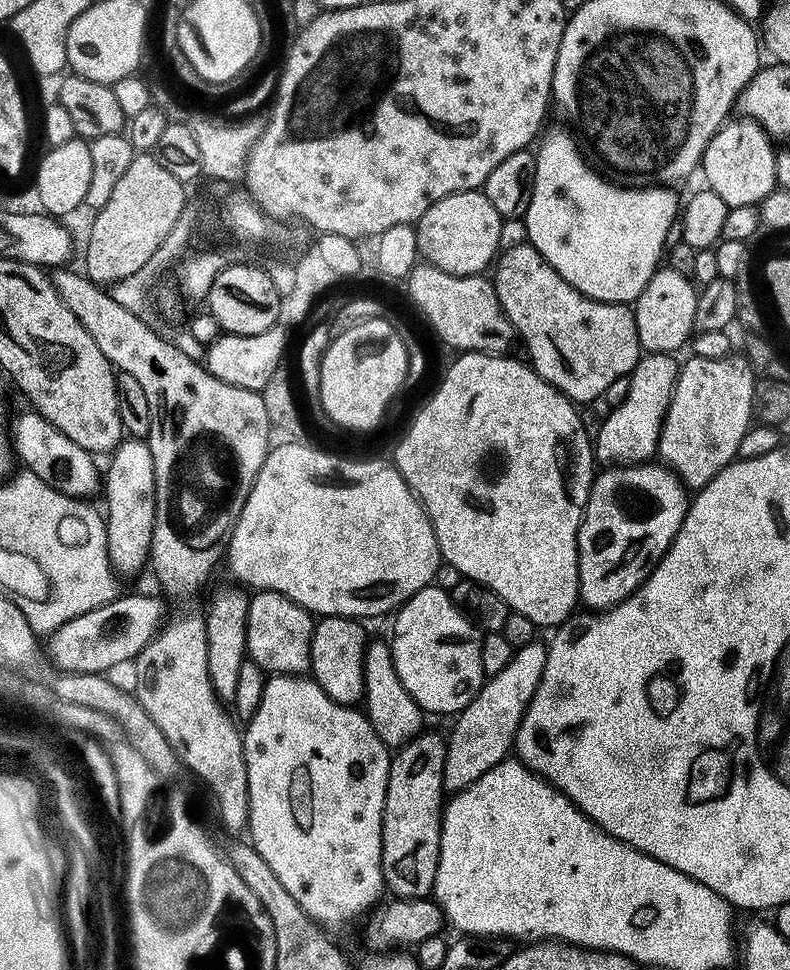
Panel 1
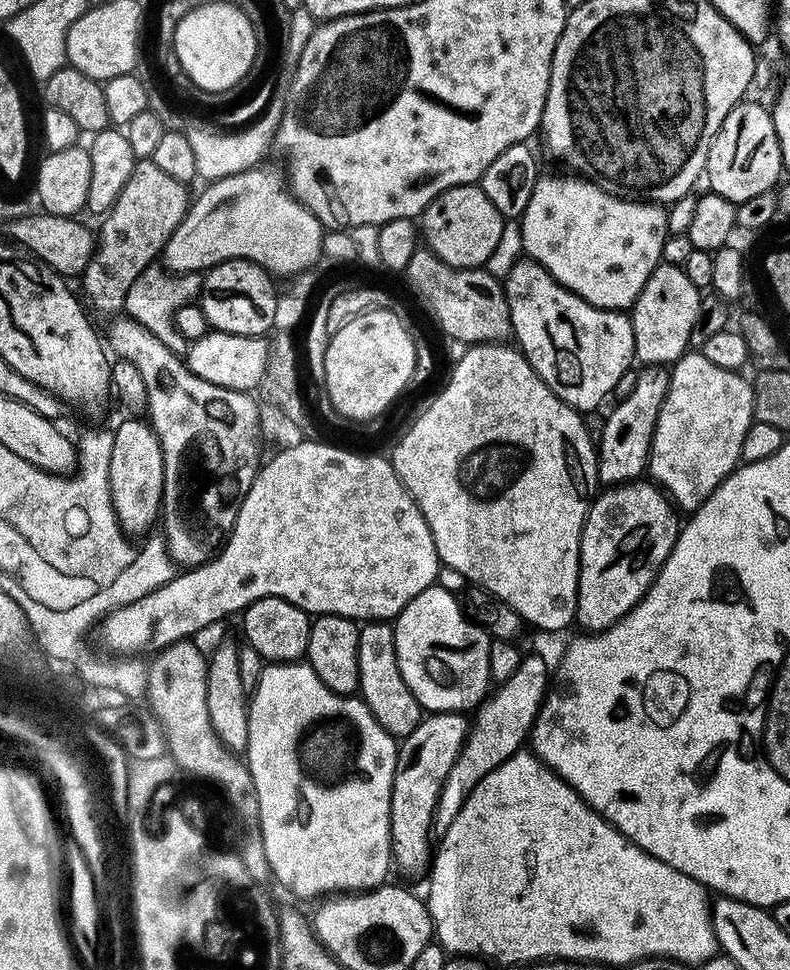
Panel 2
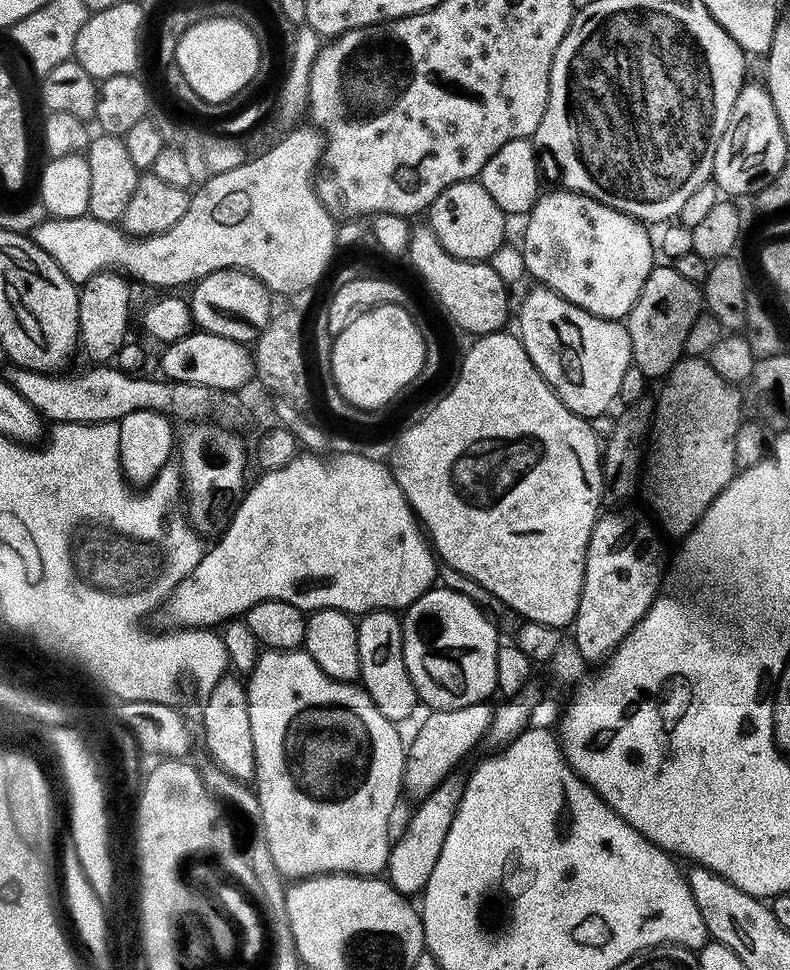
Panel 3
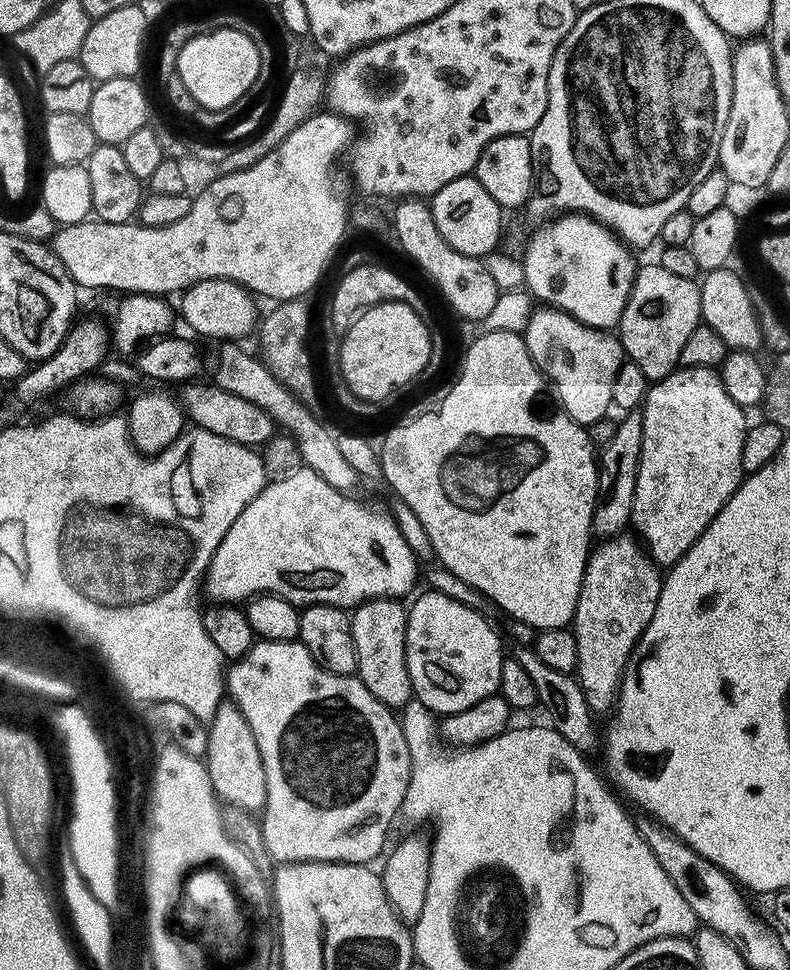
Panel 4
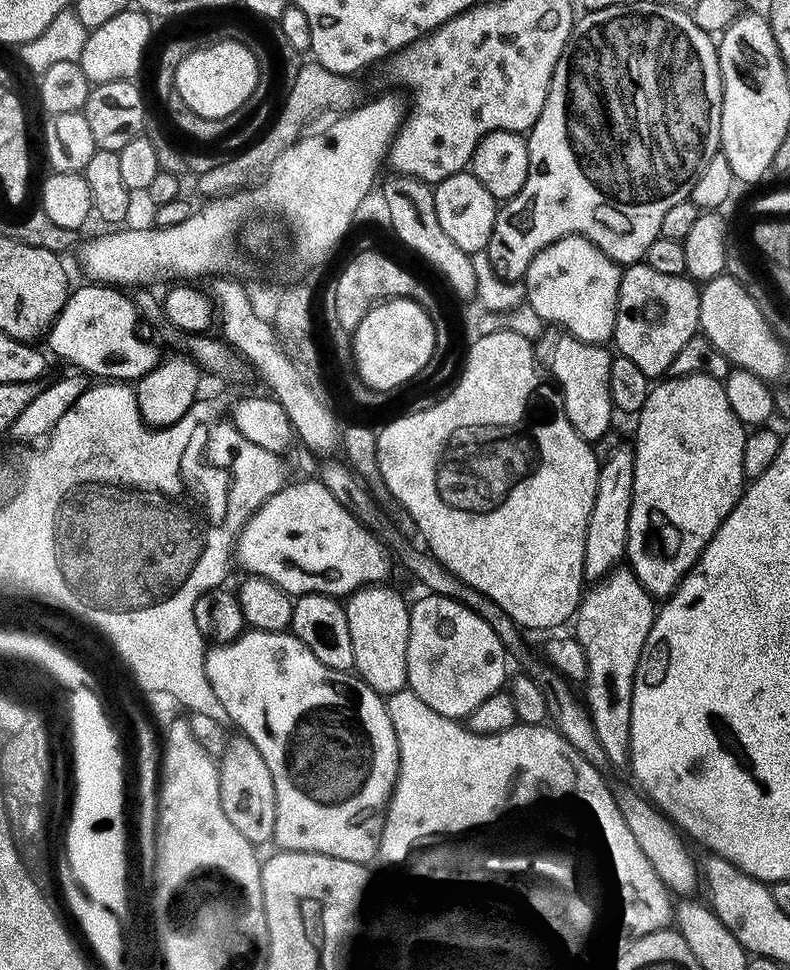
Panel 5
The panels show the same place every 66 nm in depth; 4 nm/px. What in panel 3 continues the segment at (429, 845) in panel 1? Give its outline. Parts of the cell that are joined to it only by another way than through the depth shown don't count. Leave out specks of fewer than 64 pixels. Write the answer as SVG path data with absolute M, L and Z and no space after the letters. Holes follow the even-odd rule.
M437 708L427 713L429 716L420 724L413 740L406 744L404 757L403 791L417 798L423 798L438 787L443 780L449 779L460 764L460 759L467 754L468 715L466 708Z

